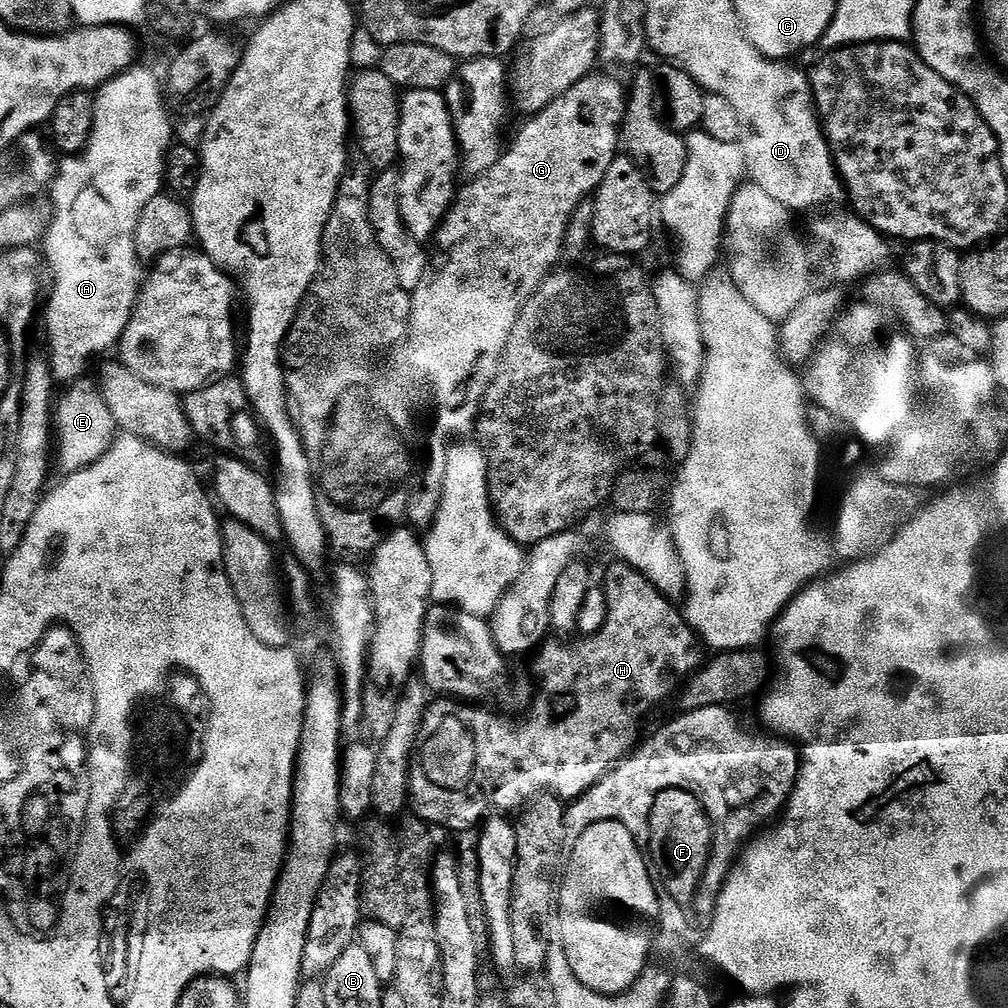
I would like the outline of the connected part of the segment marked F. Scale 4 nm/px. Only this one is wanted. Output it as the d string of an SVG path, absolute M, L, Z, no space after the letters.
M668 789L658 794L653 801L649 825L648 843L654 854L653 865L659 870L663 884L670 896L680 907L688 908L694 898L694 892L702 876L707 873L711 859L712 823L699 800L681 789Z

